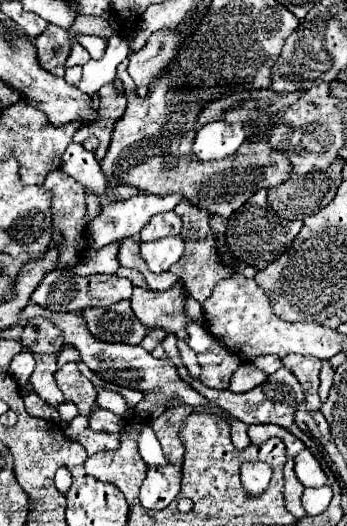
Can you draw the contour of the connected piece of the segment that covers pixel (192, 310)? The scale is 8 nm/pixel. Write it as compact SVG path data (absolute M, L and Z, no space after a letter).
M187 292L187 296L185 296L185 314L189 316L189 318L193 318L193 320L199 320L201 318L201 304L197 302L197 300L193 300L191 298L191 294Z

